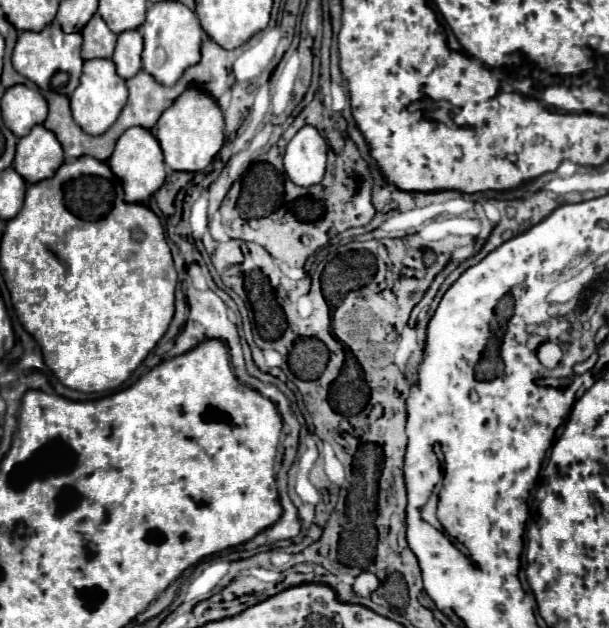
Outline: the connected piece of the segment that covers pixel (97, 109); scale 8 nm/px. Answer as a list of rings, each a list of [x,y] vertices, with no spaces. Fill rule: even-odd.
[[[86,60],[84,62],[84,72],[80,76],[80,84],[78,88],[72,92],[70,96],[70,104],[72,104],[72,116],[76,120],[76,124],[90,136],[98,136],[104,134],[120,116],[124,104],[128,98],[128,88],[126,82],[116,74],[116,66],[112,60]]]

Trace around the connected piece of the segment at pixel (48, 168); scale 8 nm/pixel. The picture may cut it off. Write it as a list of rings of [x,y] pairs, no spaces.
[[[34,126],[28,136],[18,140],[14,168],[28,184],[52,178],[62,162],[62,146],[54,132],[46,130],[44,126]]]

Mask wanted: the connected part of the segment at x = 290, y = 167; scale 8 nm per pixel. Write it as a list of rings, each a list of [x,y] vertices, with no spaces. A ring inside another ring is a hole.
[[[304,126],[288,142],[284,154],[284,172],[298,186],[318,184],[326,168],[328,144],[314,126]]]

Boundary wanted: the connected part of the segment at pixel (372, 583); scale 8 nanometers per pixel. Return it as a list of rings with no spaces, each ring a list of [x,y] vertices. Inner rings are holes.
[[[362,572],[354,584],[352,584],[352,590],[356,596],[370,596],[376,588],[380,586],[380,580],[376,580],[376,576],[372,572]]]

